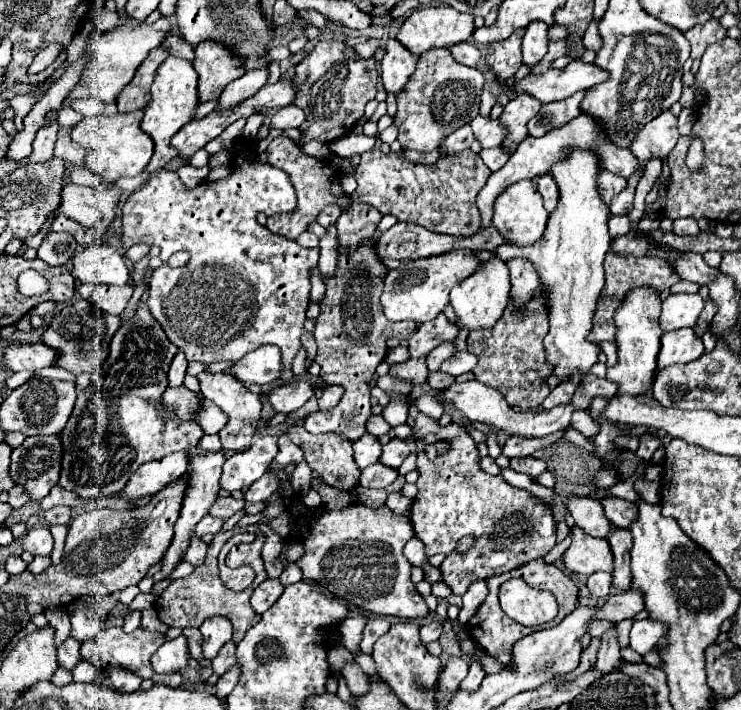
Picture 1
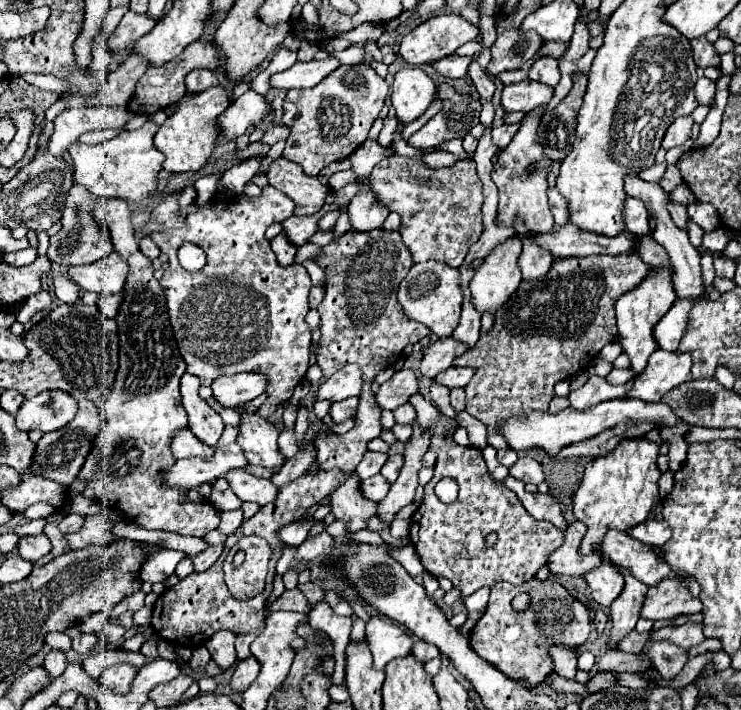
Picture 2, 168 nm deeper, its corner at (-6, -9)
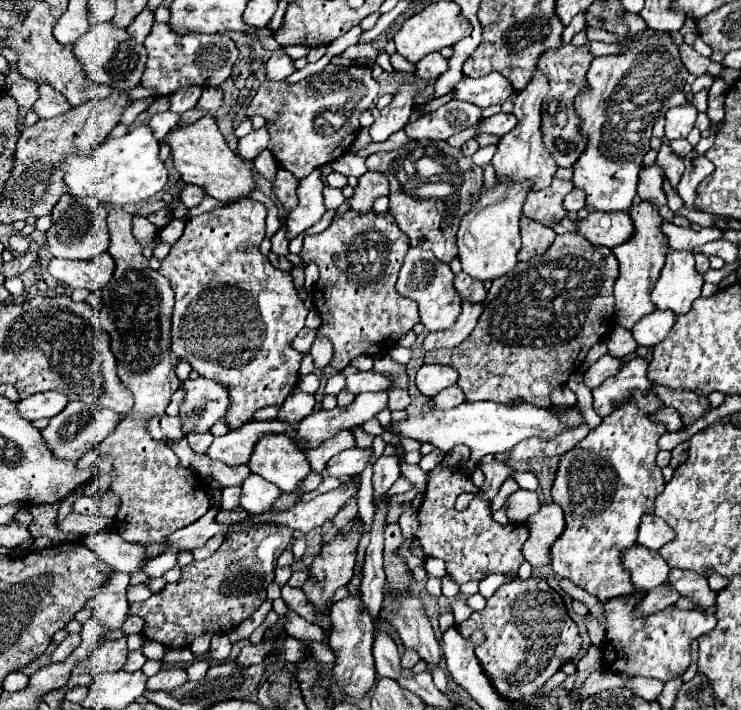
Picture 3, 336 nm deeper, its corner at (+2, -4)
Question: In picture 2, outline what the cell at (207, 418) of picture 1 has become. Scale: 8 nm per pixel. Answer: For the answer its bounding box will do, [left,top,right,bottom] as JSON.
[180,374,224,446]

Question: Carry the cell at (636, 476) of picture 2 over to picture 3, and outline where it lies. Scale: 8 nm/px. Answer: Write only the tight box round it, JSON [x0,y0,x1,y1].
[550,389,666,603]

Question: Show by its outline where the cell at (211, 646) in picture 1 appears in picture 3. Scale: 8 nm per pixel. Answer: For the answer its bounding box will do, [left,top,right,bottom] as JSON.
[210,633,232,661]

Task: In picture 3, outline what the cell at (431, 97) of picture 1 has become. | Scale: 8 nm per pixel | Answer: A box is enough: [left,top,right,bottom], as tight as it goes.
[406,99,482,139]

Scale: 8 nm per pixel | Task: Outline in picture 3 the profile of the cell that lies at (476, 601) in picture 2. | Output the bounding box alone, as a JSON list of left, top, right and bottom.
[480,573,506,599]

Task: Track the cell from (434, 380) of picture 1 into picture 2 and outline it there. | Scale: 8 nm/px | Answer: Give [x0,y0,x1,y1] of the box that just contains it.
[450,388,466,412]

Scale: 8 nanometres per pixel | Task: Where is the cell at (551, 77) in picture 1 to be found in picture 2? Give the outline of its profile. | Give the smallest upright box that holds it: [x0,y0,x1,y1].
[502,80,554,112]

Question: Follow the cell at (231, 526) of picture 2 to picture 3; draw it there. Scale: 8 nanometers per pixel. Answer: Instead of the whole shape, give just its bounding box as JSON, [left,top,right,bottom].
[222,485,240,511]

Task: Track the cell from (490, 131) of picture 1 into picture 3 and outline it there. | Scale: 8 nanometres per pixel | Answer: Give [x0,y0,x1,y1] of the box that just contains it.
[482,113,516,137]

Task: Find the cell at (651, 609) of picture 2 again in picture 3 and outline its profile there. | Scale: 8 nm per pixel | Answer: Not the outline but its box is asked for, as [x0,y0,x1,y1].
[668,571,716,609]

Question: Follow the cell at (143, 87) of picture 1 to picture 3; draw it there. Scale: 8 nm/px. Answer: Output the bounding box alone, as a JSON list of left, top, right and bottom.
[140,23,240,95]

